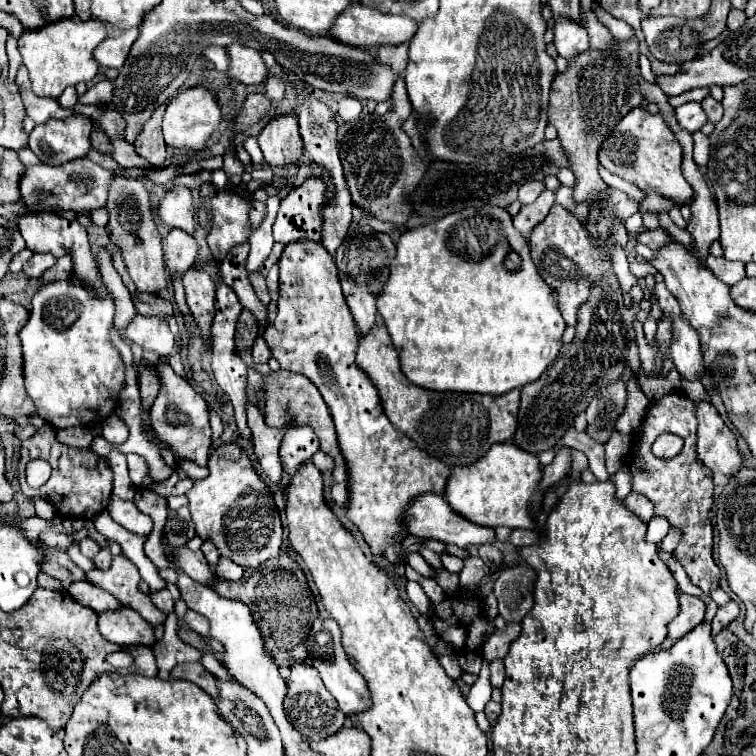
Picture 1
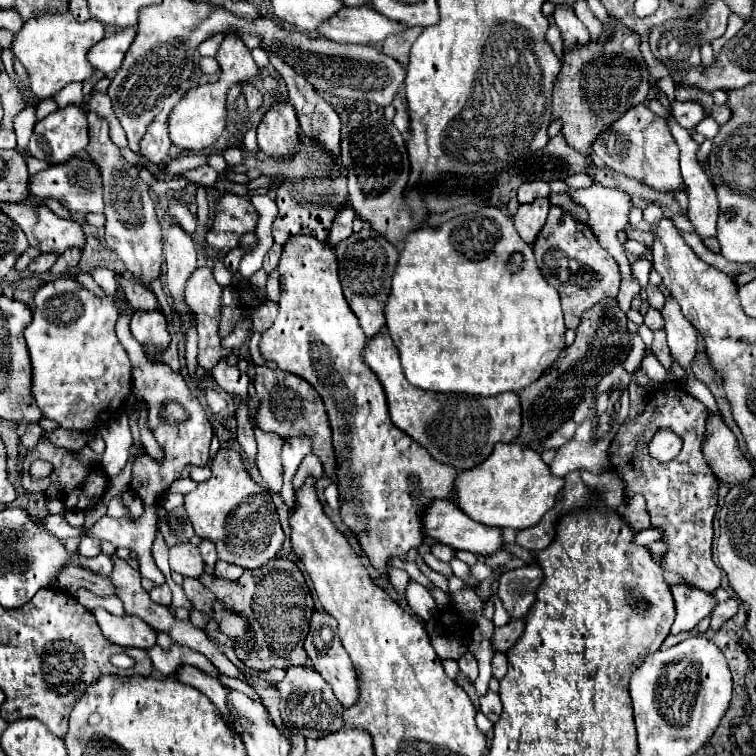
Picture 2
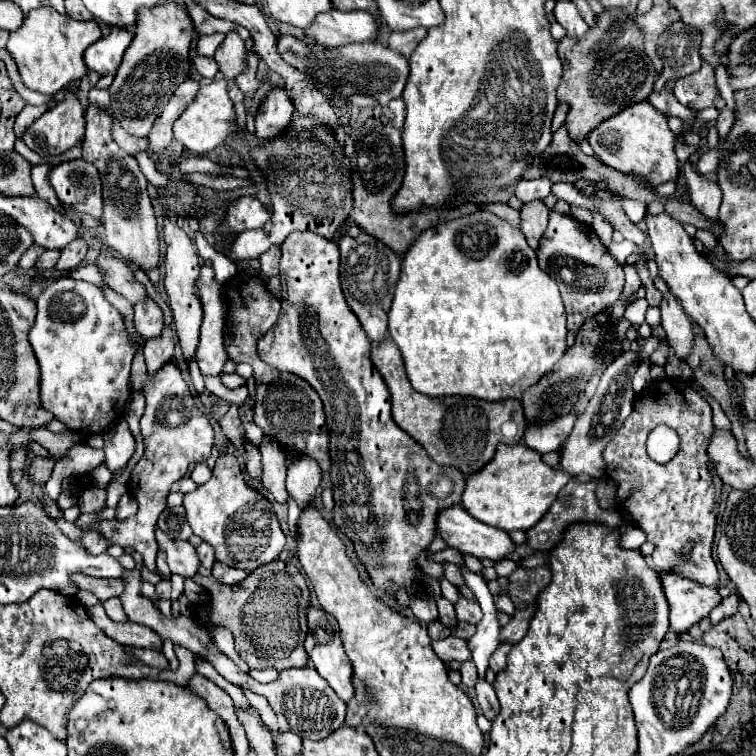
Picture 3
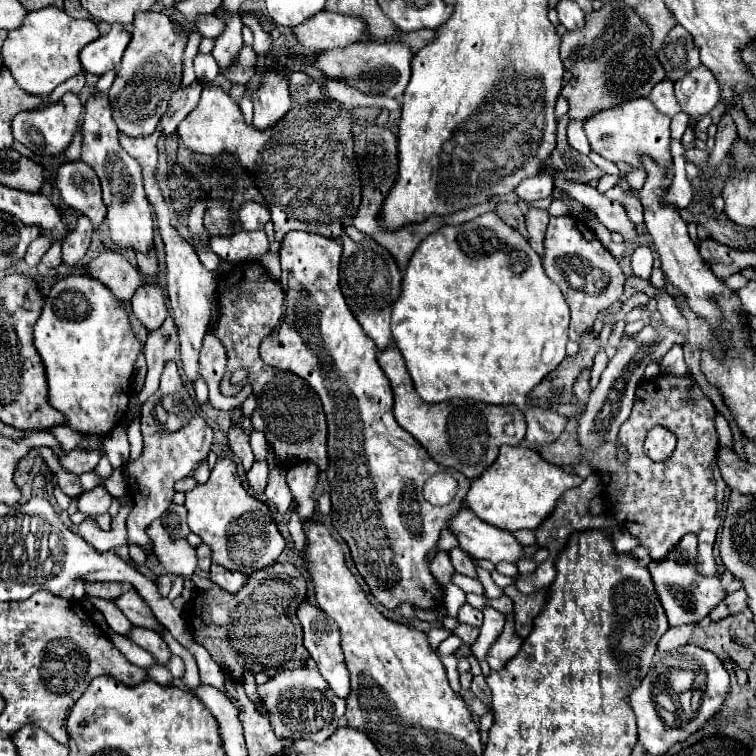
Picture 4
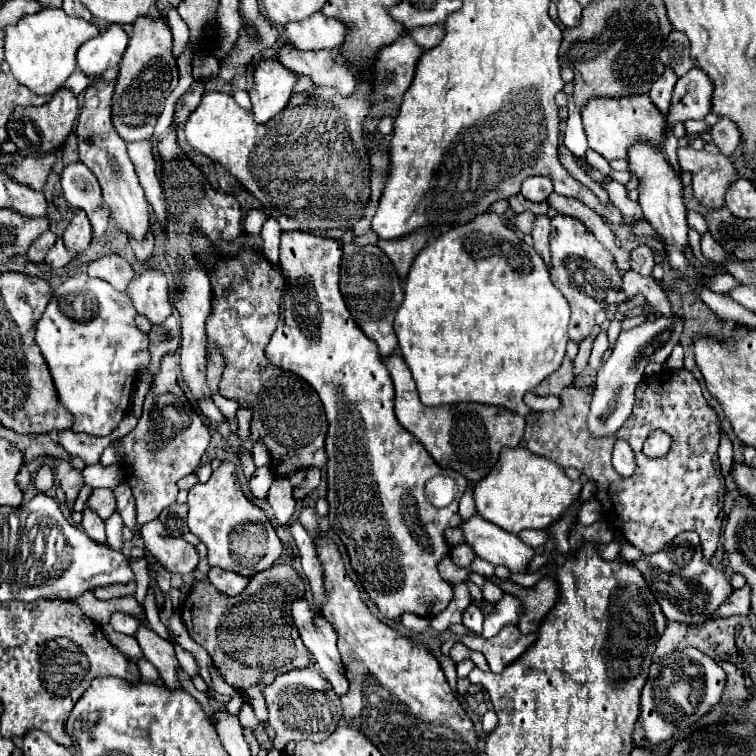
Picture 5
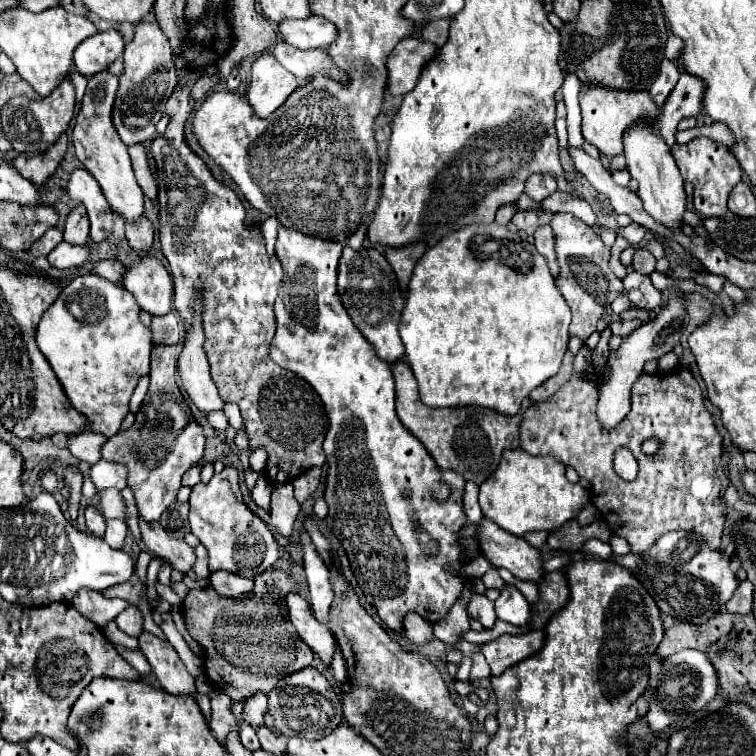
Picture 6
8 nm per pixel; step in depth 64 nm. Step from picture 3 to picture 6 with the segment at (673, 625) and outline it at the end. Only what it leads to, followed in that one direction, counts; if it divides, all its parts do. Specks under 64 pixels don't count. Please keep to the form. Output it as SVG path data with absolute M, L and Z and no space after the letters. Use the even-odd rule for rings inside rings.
M678 530L662 534L644 554L630 552L626 556L612 556L610 560L624 566L636 578L640 574L640 584L654 596L660 612L682 622L700 624L724 608L738 588L738 578L730 568L732 558L718 548L710 548L700 534Z

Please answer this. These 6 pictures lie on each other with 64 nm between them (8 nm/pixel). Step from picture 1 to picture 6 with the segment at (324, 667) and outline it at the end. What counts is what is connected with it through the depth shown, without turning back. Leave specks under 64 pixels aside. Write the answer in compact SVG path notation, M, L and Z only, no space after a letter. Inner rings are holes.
M288 594L286 608L296 634L322 658L326 666L330 666L330 660L336 652L336 640L332 632L314 618L310 604L300 594Z

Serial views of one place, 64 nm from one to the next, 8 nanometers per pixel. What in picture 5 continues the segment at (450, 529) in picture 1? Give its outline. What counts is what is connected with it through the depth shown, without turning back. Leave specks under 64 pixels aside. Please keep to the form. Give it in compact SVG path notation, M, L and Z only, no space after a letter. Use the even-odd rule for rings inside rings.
M482 516L462 522L460 528L476 556L488 560L492 566L506 566L512 574L526 574L534 558L534 548L526 546L516 534L504 532Z

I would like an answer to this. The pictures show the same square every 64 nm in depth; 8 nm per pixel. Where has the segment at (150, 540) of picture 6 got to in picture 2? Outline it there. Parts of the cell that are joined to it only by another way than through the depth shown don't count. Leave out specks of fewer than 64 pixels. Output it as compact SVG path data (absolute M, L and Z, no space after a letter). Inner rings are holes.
M178 542L170 548L170 568L184 578L198 578L204 572L200 550L190 542Z

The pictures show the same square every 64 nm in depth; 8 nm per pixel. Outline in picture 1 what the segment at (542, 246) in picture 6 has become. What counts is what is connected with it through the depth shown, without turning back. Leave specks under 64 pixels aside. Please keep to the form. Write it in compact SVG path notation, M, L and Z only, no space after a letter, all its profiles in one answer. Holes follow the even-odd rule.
M552 190L542 192L538 200L520 208L520 212L514 216L514 228L528 240L532 230L548 216L548 210L552 204L554 204L554 192Z

